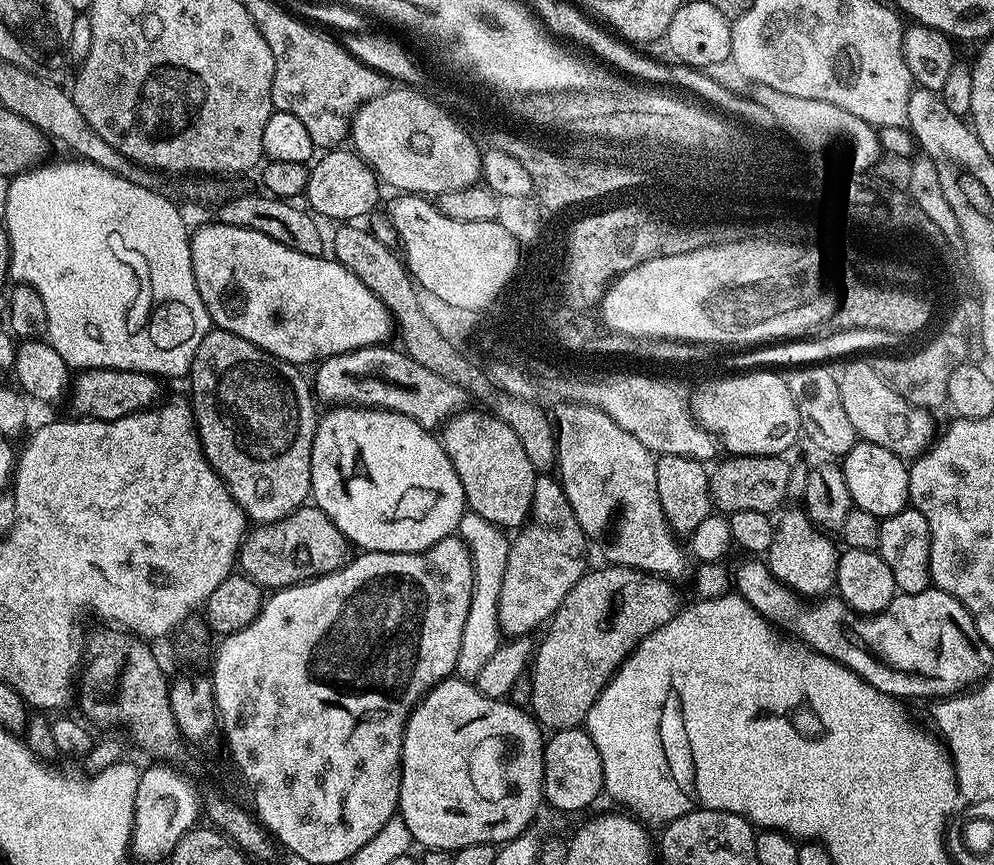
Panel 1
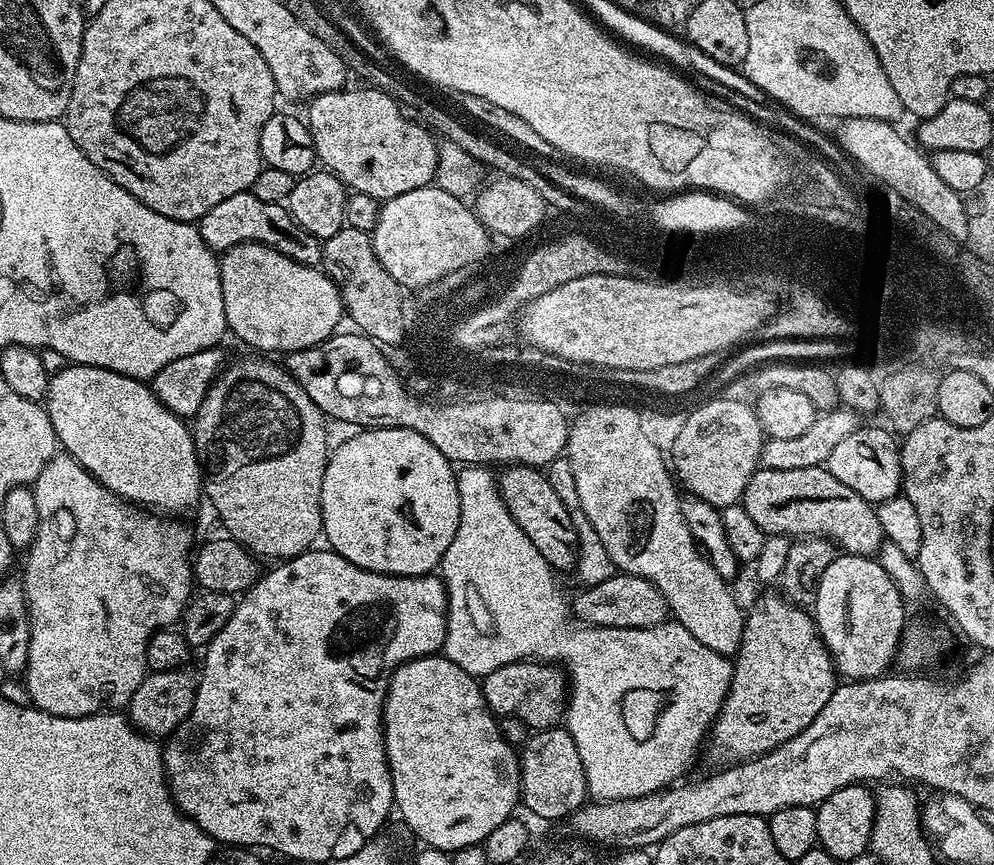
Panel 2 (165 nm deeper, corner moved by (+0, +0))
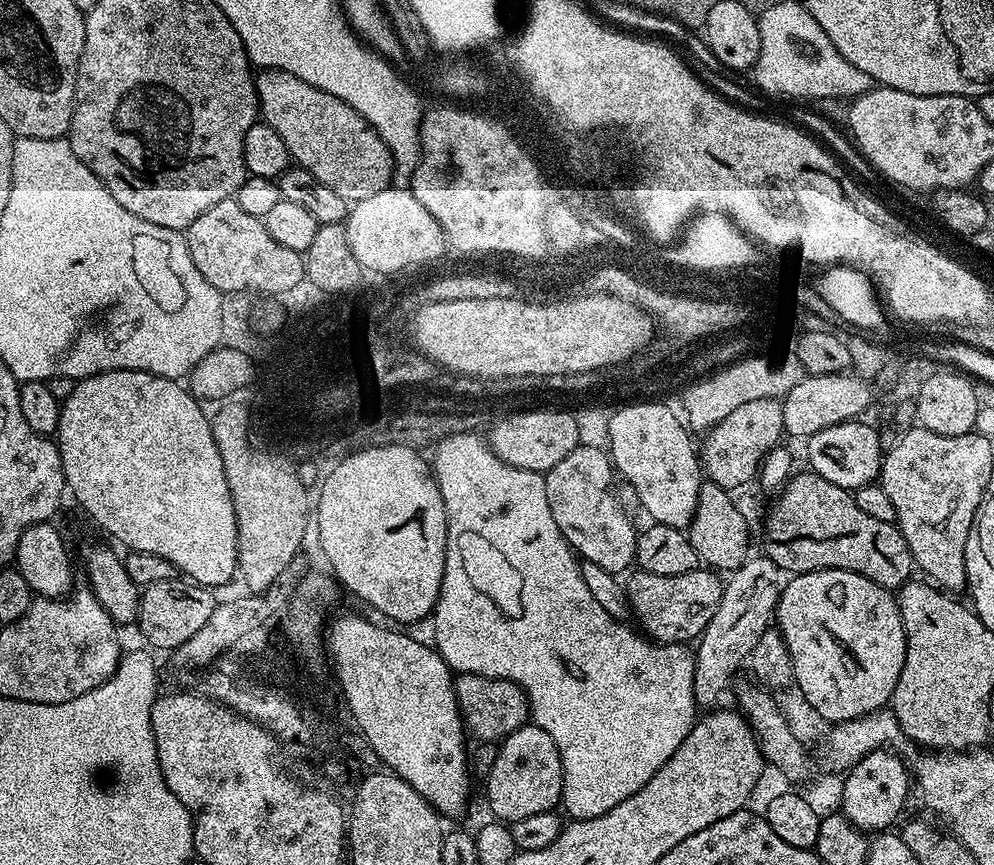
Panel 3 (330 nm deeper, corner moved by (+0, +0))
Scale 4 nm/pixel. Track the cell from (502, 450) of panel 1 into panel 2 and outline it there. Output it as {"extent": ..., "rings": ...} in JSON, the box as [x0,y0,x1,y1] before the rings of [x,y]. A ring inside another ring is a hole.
{"extent":[498,464,580,574],"rings":[[[509,464],[499,473],[498,487],[500,497],[508,507],[508,513],[522,526],[522,534],[534,542],[538,554],[546,558],[546,562],[557,573],[563,574],[577,567],[580,558],[580,539],[572,521],[570,510],[562,506],[562,498],[558,498],[554,486],[550,486],[547,475],[539,468],[531,468],[525,464]]]}

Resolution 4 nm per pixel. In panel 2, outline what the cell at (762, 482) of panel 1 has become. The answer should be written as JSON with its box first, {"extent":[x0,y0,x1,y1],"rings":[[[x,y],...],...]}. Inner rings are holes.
{"extent":[742,466,885,556],"rings":[[[824,466],[798,470],[757,467],[756,473],[746,482],[742,503],[746,514],[750,514],[769,536],[823,536],[837,549],[853,556],[879,553],[880,544],[885,540],[875,507],[854,494],[850,486],[838,482],[838,478]]]}

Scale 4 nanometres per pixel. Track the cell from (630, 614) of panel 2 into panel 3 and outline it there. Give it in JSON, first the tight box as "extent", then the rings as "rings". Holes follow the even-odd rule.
{"extent":[626,566,722,645],"rings":[[[698,566],[686,574],[667,576],[636,570],[628,578],[626,591],[631,615],[634,620],[636,616],[637,622],[657,644],[687,645],[688,640],[695,641],[702,636],[718,608],[722,580],[715,571]]]}

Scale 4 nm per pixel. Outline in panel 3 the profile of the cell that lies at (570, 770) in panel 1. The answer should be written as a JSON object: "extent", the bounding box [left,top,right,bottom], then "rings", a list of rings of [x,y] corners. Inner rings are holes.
{"extent":[486,722,564,825],"rings":[[[529,722],[504,737],[498,745],[494,766],[486,775],[488,808],[496,815],[493,817],[513,825],[522,818],[553,811],[564,795],[562,758],[558,746],[554,746],[554,738],[537,724]]]}

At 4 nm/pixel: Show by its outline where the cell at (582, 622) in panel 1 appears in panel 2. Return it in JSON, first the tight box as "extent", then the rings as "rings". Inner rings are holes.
{"extent":[482,660,566,730],"rings":[[[517,660],[483,677],[482,687],[493,716],[521,719],[529,730],[557,727],[566,711],[566,676],[554,664]]]}

